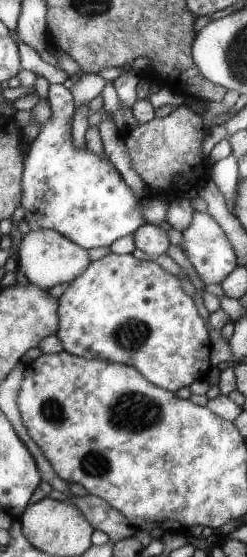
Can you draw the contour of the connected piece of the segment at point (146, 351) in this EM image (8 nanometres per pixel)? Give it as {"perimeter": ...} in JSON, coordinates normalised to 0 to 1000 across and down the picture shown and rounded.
{"perimeter":[[[449,454],[372,470],[340,494],[279,510],[239,535],[239,589],[227,603],[259,614],[263,630],[300,639],[534,657],[619,691],[700,704],[769,693],[789,682],[834,679],[830,671],[854,661],[854,614],[830,575],[806,567],[781,539],[733,517],[725,499],[632,469],[555,467],[530,454]]]}

